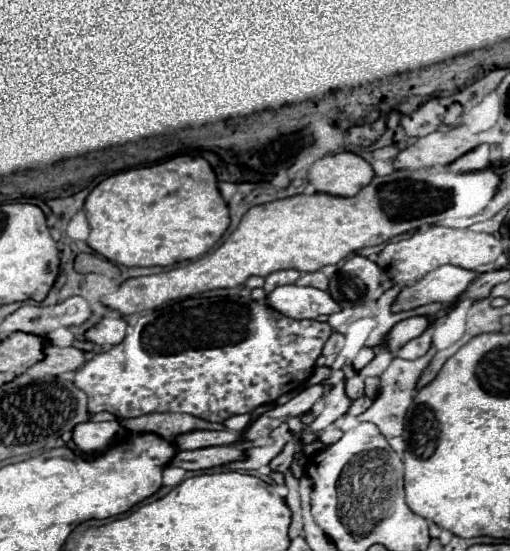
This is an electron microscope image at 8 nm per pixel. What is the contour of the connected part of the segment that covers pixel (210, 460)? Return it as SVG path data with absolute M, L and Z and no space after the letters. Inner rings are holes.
M214 446L200 450L180 450L170 466L180 466L184 470L210 470L216 466L224 466L230 462L244 460L244 450L238 446Z

